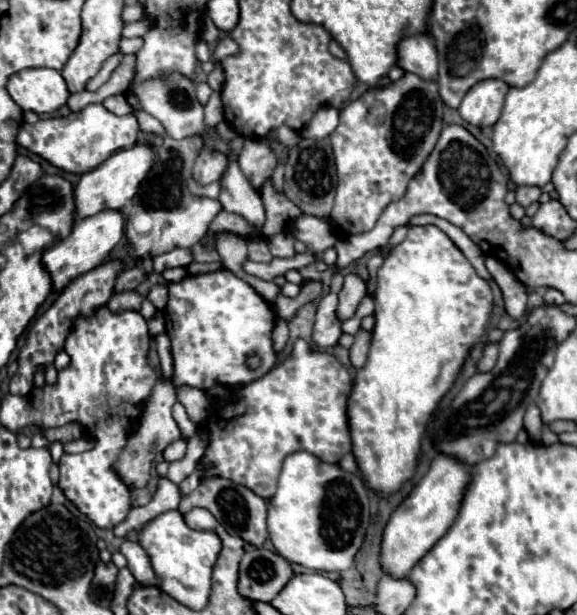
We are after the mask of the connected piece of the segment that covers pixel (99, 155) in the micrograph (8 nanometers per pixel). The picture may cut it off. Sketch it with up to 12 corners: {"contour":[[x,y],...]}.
{"contour":[[101,103],[23,123],[17,143],[67,173],[133,147],[135,115]]}

